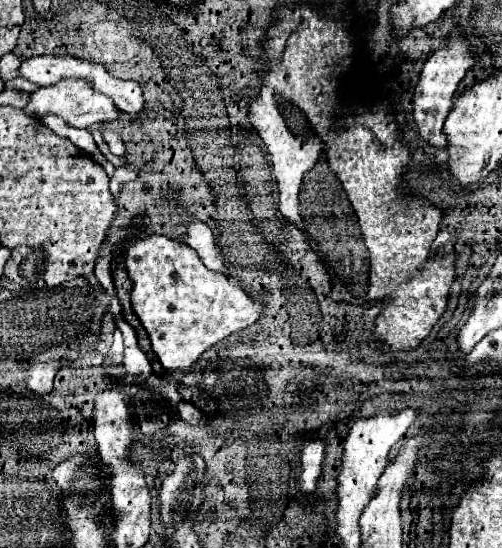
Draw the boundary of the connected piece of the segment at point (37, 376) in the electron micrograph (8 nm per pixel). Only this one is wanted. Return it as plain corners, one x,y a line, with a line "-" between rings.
58,362
38,364
38,366
30,368
28,370
28,376
26,376
26,386
30,390
34,390
34,392
48,394
52,390
52,382
54,382
56,370
58,370

